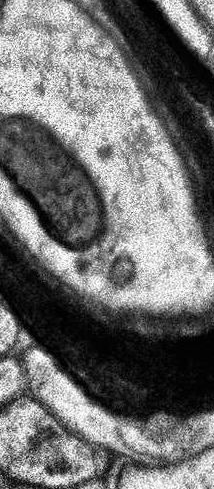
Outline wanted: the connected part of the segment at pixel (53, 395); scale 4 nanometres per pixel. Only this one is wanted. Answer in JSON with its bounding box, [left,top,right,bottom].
[22,352,150,463]

